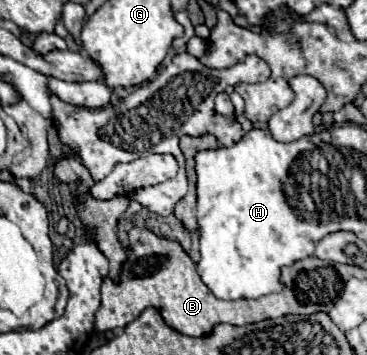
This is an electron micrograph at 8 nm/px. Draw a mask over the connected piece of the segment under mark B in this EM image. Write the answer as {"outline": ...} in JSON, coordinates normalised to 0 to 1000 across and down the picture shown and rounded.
{"outline":[[[395,642],[351,648],[351,721],[330,749],[324,794],[302,783],[281,789],[275,806],[275,868],[264,873],[259,930],[270,941],[335,924],[362,907],[395,868],[417,862],[439,879],[455,918],[504,946],[553,946],[586,913],[619,907],[635,918],[673,918],[711,907],[722,896],[760,896],[782,885],[858,885],[891,879],[902,868],[902,811],[929,800],[929,777],[902,738],[842,721],[766,761],[771,817],[755,828],[728,828],[711,839],[657,839],[657,845],[597,845],[548,794],[537,755],[515,715],[488,693],[488,682],[460,682]]]}

